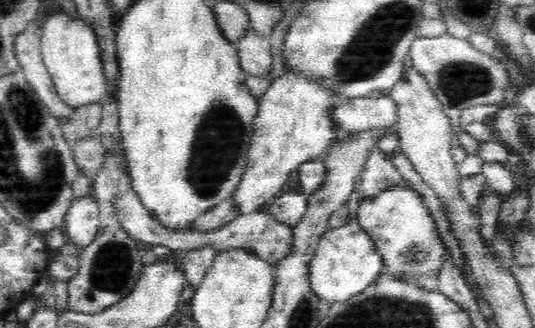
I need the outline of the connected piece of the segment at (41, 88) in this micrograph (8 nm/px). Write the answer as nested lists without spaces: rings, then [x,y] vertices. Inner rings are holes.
[[[24,30],[18,33],[16,37],[16,56],[21,70],[25,74],[25,78],[30,84],[30,87],[38,94],[38,99],[43,101],[43,104],[50,110],[50,113],[54,114],[57,118],[72,115],[74,109],[69,109],[69,107],[56,95],[54,82],[45,66],[41,54],[41,43],[41,35],[38,35],[35,31]]]

